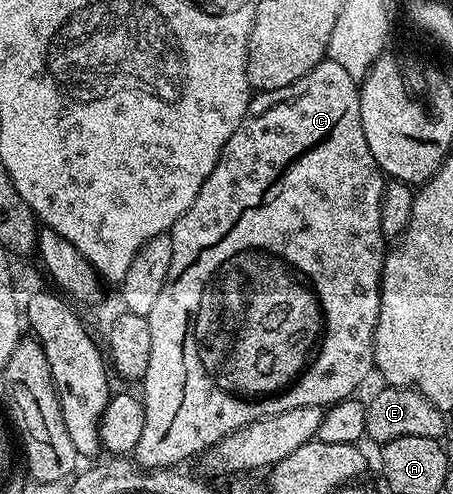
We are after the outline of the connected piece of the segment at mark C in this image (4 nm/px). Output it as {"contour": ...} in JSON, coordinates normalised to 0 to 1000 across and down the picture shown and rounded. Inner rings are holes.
{"contour":[[[722,117],[636,174],[554,192],[547,223],[539,239],[530,239],[530,255],[521,255],[512,279],[494,287],[468,352],[459,352],[450,377],[442,377],[442,393],[433,393],[433,409],[415,417],[411,431],[375,464],[380,538],[371,538],[362,587],[353,587],[327,642],[336,700],[327,749],[309,771],[309,808],[322,826],[322,852],[309,895],[300,895],[291,917],[302,945],[382,949],[426,915],[444,917],[525,866],[585,842],[607,842],[653,822],[726,822],[775,808],[799,767],[821,753],[826,662],[839,628],[834,583],[843,575],[843,530],[852,524],[857,494],[839,457],[848,350],[821,320],[821,304],[812,304],[812,279],[795,247],[792,176],[792,164],[773,156],[757,134]]]}

